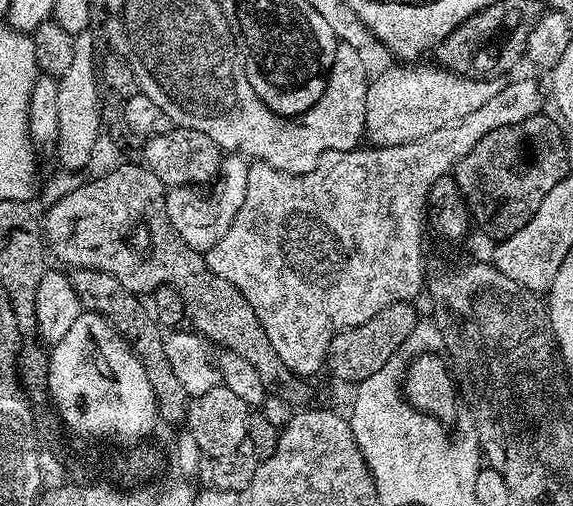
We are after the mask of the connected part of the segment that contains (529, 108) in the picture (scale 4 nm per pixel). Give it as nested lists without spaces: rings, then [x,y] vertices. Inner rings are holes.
[[[514,80],[511,84],[503,83],[500,94],[495,94],[490,101],[484,102],[484,106],[472,110],[472,114],[464,114],[464,118],[460,118],[448,126],[440,126],[440,130],[432,130],[432,134],[424,134],[424,138],[407,144],[397,144],[391,148],[359,146],[347,152],[329,152],[324,154],[321,164],[317,164],[311,172],[303,176],[293,176],[261,162],[251,163],[248,170],[248,186],[244,194],[244,206],[240,206],[232,226],[228,226],[228,234],[224,234],[224,238],[220,238],[220,242],[216,242],[216,246],[212,246],[204,253],[208,270],[212,270],[212,274],[216,274],[216,278],[224,278],[224,282],[236,286],[236,290],[240,290],[240,294],[244,294],[244,298],[248,298],[252,310],[256,310],[260,322],[266,325],[269,331],[272,350],[278,351],[279,348],[325,348],[328,350],[330,340],[337,334],[334,328],[343,332],[346,328],[360,326],[364,322],[368,322],[368,318],[372,318],[372,314],[380,314],[380,310],[393,304],[413,301],[415,299],[413,296],[421,288],[423,291],[424,285],[427,283],[427,261],[422,260],[422,220],[418,217],[418,207],[421,204],[423,207],[427,203],[432,186],[436,181],[449,177],[452,170],[457,168],[458,163],[468,154],[468,150],[472,150],[472,146],[476,146],[476,142],[480,142],[480,138],[484,138],[484,134],[488,134],[492,130],[500,130],[500,126],[512,126],[516,122],[524,122],[528,118],[539,115],[543,111],[542,96],[544,100],[543,89],[541,92],[534,80]]]

